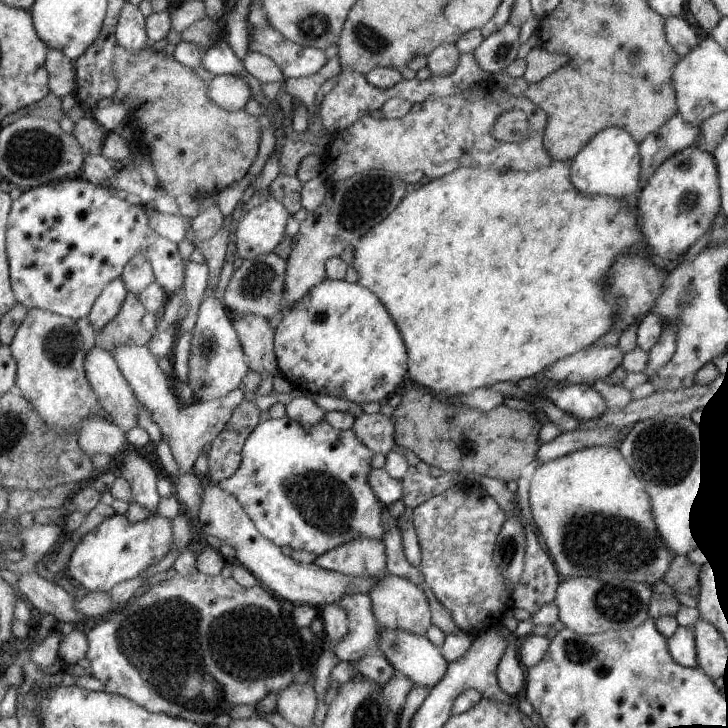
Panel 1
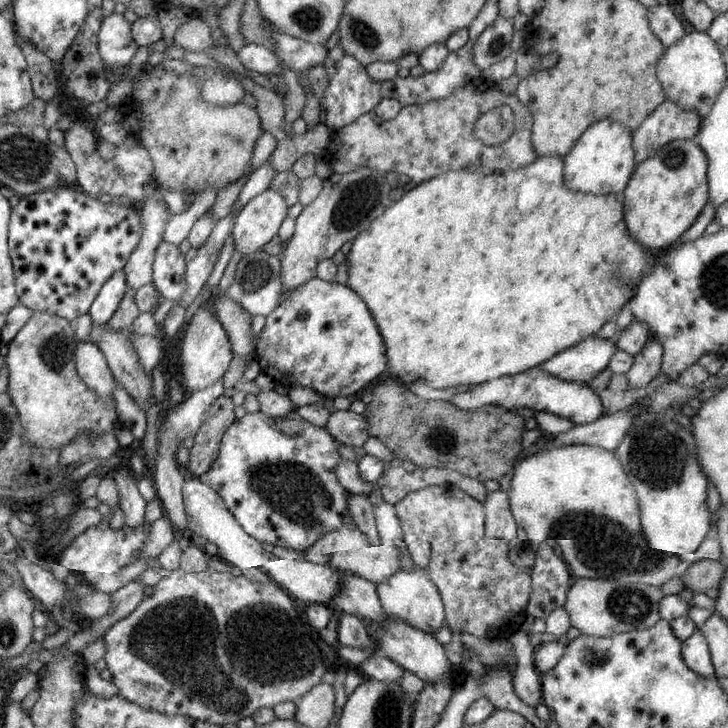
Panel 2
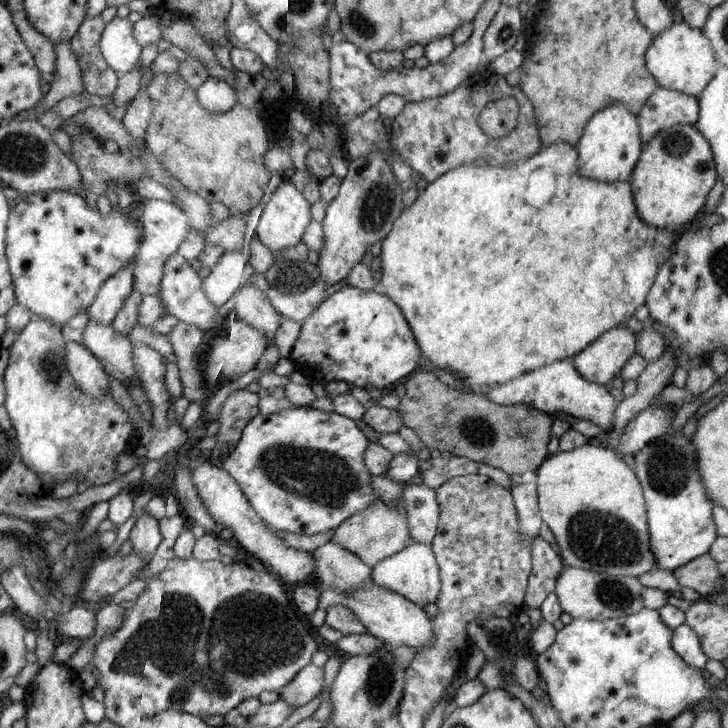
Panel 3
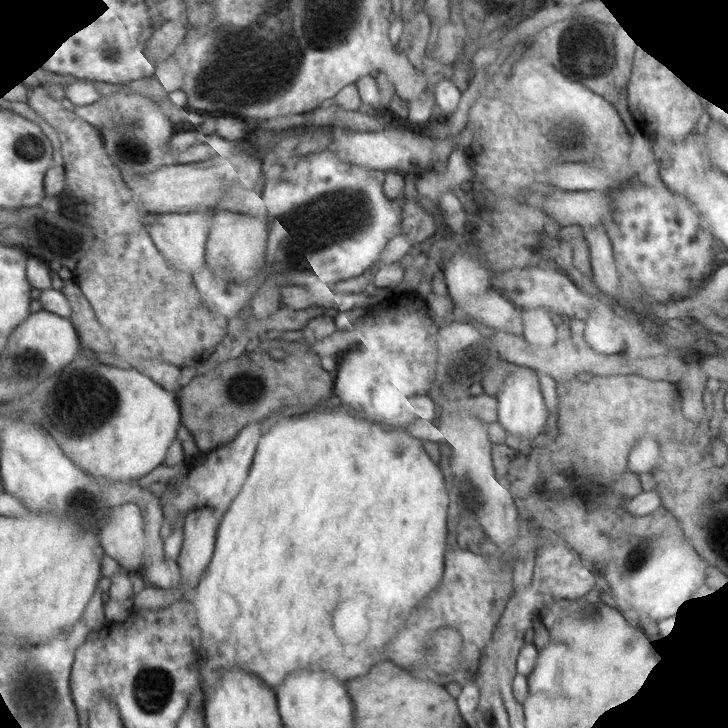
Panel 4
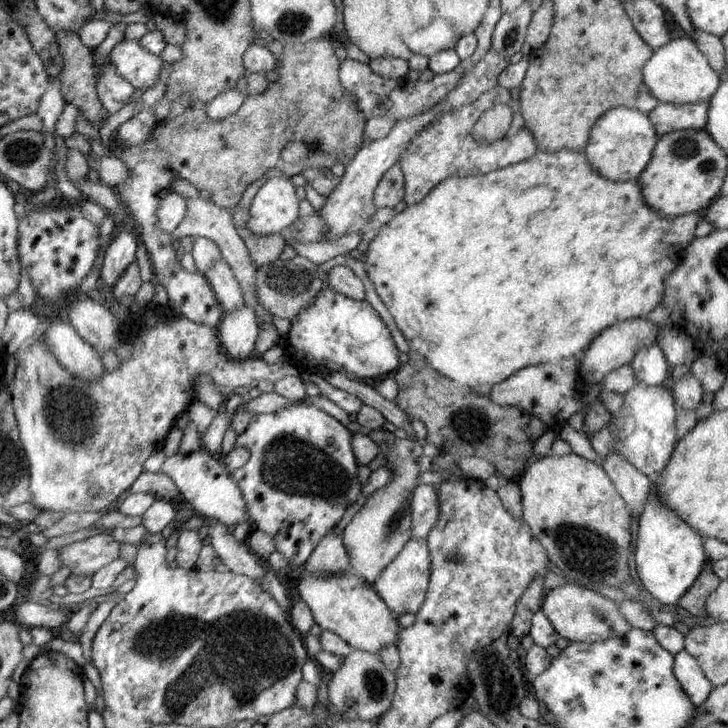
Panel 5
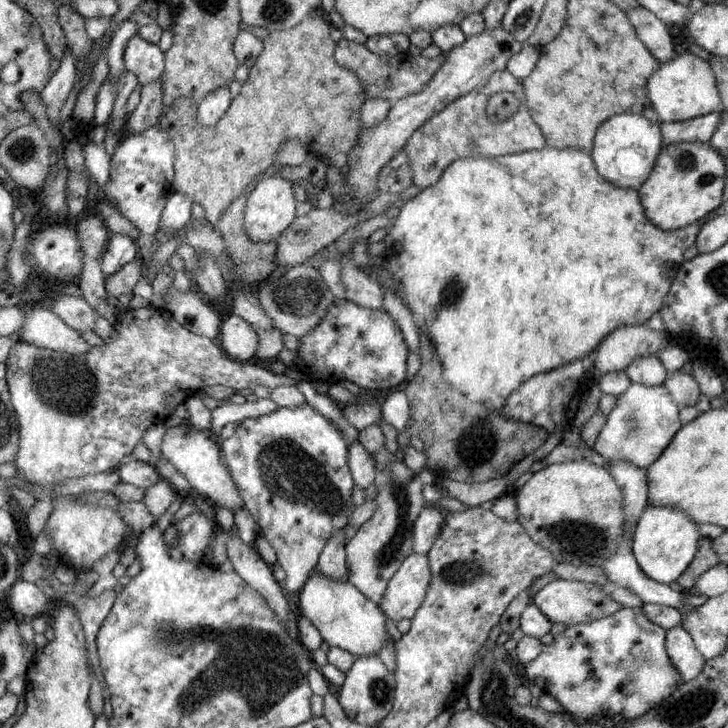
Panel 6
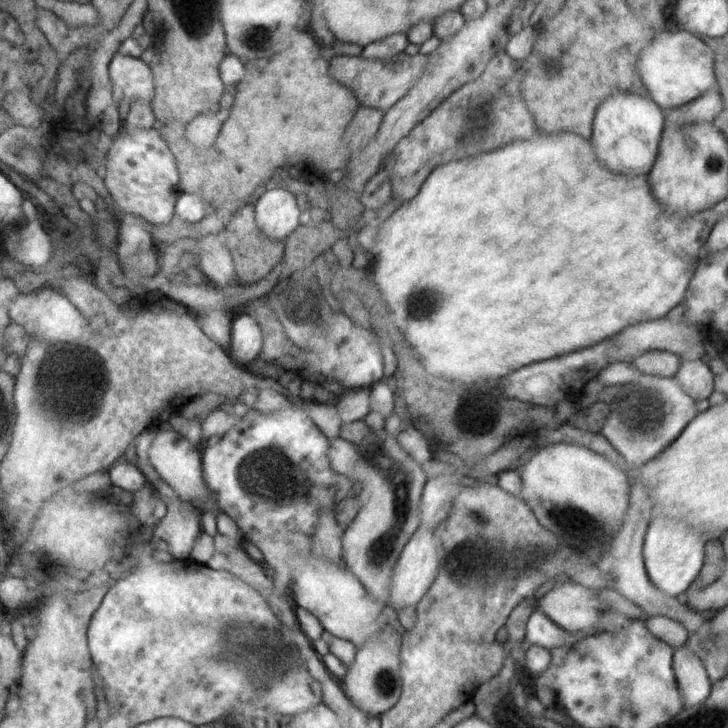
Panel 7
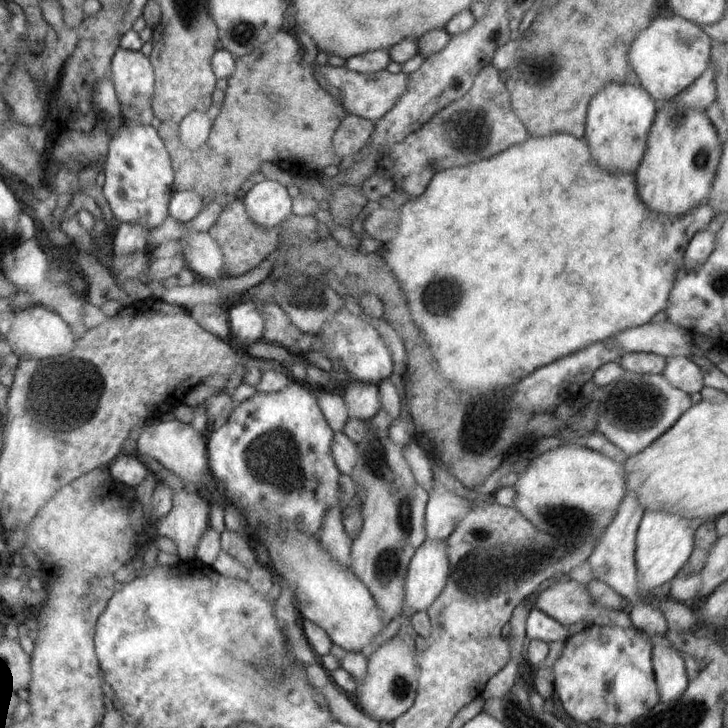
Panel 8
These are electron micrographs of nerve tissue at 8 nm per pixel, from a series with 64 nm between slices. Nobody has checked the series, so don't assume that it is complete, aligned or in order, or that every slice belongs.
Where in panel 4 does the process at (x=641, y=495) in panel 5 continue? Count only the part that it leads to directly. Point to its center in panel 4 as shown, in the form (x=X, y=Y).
(x=117, y=493)

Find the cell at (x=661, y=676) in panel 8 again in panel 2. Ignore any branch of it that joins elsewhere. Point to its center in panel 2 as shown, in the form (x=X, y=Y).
(x=696, y=649)

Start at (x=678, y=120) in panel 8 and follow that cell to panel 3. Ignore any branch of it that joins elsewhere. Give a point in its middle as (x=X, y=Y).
(x=671, y=183)

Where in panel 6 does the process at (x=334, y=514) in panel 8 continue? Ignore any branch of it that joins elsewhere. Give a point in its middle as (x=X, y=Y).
(x=333, y=561)

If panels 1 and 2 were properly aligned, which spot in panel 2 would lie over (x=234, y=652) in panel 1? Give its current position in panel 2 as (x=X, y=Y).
(x=250, y=651)

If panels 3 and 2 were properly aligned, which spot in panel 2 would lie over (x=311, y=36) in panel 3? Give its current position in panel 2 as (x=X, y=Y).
(x=315, y=49)

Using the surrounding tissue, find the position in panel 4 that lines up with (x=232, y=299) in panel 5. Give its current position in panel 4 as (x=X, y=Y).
(x=491, y=310)

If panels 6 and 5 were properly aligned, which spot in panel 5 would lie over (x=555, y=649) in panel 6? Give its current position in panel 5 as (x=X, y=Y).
(x=565, y=665)

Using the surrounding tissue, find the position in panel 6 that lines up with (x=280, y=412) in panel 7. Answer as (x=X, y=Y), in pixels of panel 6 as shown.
(x=294, y=403)

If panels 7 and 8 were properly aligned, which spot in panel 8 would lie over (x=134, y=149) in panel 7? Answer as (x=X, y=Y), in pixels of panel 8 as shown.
(x=132, y=149)

